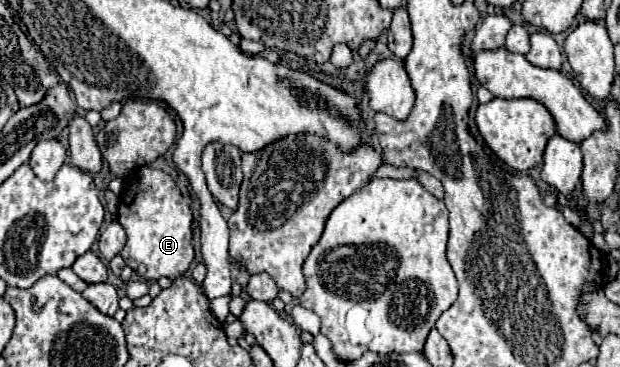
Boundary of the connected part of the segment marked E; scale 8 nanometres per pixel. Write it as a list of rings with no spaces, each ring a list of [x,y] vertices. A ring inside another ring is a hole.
[[[151,166],[137,168],[133,176],[125,180],[125,190],[121,194],[117,214],[117,220],[127,232],[127,242],[125,248],[121,250],[121,256],[125,258],[125,264],[145,280],[159,280],[161,276],[175,280],[193,262],[195,258],[191,246],[193,216],[189,204],[191,200],[179,192],[175,180],[169,174],[155,170]]]

